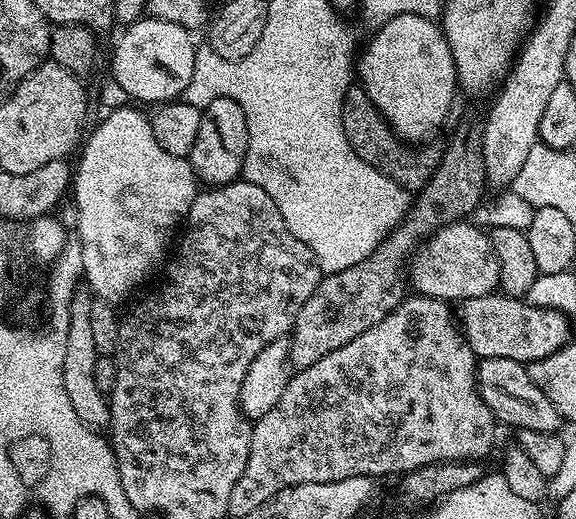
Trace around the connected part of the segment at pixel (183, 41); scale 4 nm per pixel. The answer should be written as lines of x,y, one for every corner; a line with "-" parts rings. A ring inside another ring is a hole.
148,16
138,18
136,22
126,25
124,30
125,35
113,50
112,81
117,82
134,103
164,104
180,99
195,69
198,47
193,43
194,35
179,24

